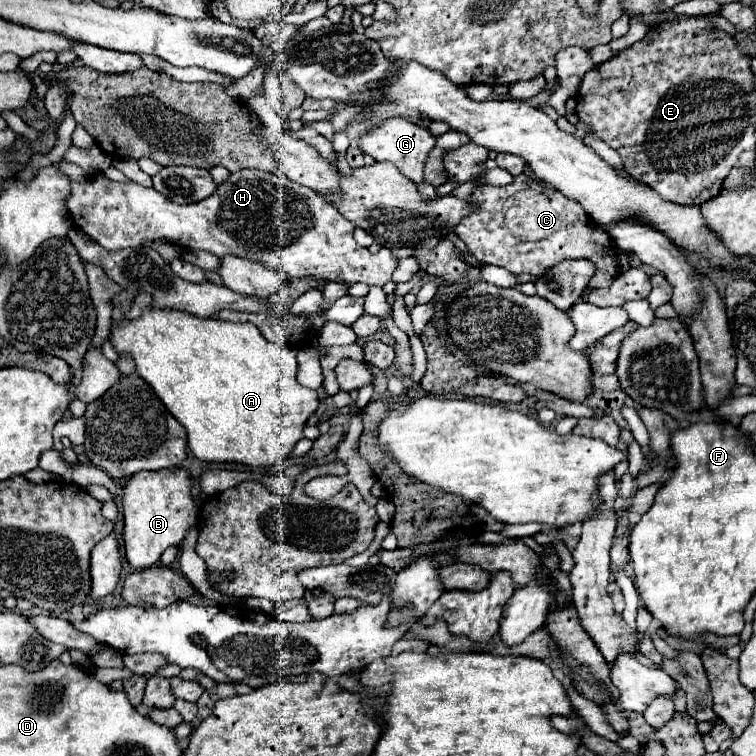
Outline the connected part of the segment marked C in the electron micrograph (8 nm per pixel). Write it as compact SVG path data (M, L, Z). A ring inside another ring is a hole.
M473 142L447 152L443 158L449 182L477 182L471 196L471 214L455 226L455 232L465 242L467 250L481 264L495 264L513 274L527 272L533 276L541 276L549 266L555 266L561 260L587 258L595 264L595 274L589 280L589 288L611 286L619 274L617 246L605 230L595 226L583 206L559 190L543 186L527 174L515 176L509 186L493 188L481 182L485 160L487 150L483 146L475 146Z

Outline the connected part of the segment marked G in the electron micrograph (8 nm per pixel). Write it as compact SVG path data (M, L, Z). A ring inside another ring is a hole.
M387 118L381 124L367 130L359 138L359 148L363 150L363 154L369 154L379 162L387 160L387 162L395 164L409 180L413 180L417 184L423 182L423 164L433 146L435 146L435 136L425 126L413 124L405 118Z

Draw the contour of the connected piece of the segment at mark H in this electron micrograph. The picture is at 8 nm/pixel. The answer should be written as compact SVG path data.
M239 170L233 172L217 190L195 204L175 204L153 188L143 188L135 182L115 182L103 174L91 176L83 182L71 180L71 194L65 200L67 210L71 212L73 224L83 230L89 238L101 244L105 250L125 250L137 248L143 242L169 240L171 244L185 250L205 250L219 258L225 254L235 254L239 258L249 258L273 270L279 270L291 278L317 278L317 280L335 280L351 286L355 282L383 286L391 280L391 274L397 266L397 258L389 248L381 248L377 254L371 254L367 248L359 246L353 240L353 224L339 214L339 210L321 194L315 194L311 188L305 188L297 182L291 182L283 172L263 172L263 170Z

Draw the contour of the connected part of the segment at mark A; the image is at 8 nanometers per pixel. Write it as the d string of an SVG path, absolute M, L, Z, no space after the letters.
M149 306L149 308L145 308L141 312L139 318L117 322L111 328L109 340L117 348L119 356L127 354L127 356L131 356L135 360L137 374L153 388L153 392L161 398L161 402L167 406L167 410L185 426L189 448L199 460L207 460L207 462L241 462L241 464L247 464L252 469L274 466L277 462L281 462L283 458L287 458L289 452L293 450L293 446L303 438L303 426L305 426L307 418L319 406L317 392L301 386L297 382L297 378L295 378L297 376L297 350L291 348L291 346L279 346L279 344L273 344L273 342L265 340L261 336L261 332L253 324L235 324L235 322L225 322L225 320L217 320L217 318L199 318L195 314L187 314L187 312L179 312L179 310L167 310L167 308L155 310L155 308Z

